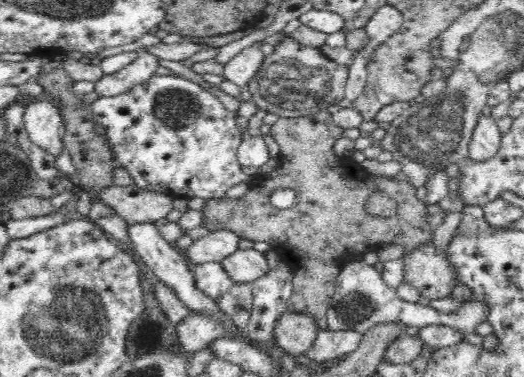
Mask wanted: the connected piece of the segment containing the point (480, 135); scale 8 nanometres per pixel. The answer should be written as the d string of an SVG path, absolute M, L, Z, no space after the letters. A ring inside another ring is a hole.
M481 115L474 129L467 157L472 158L475 162L489 160L500 150L501 142L502 135L496 120L493 117Z

